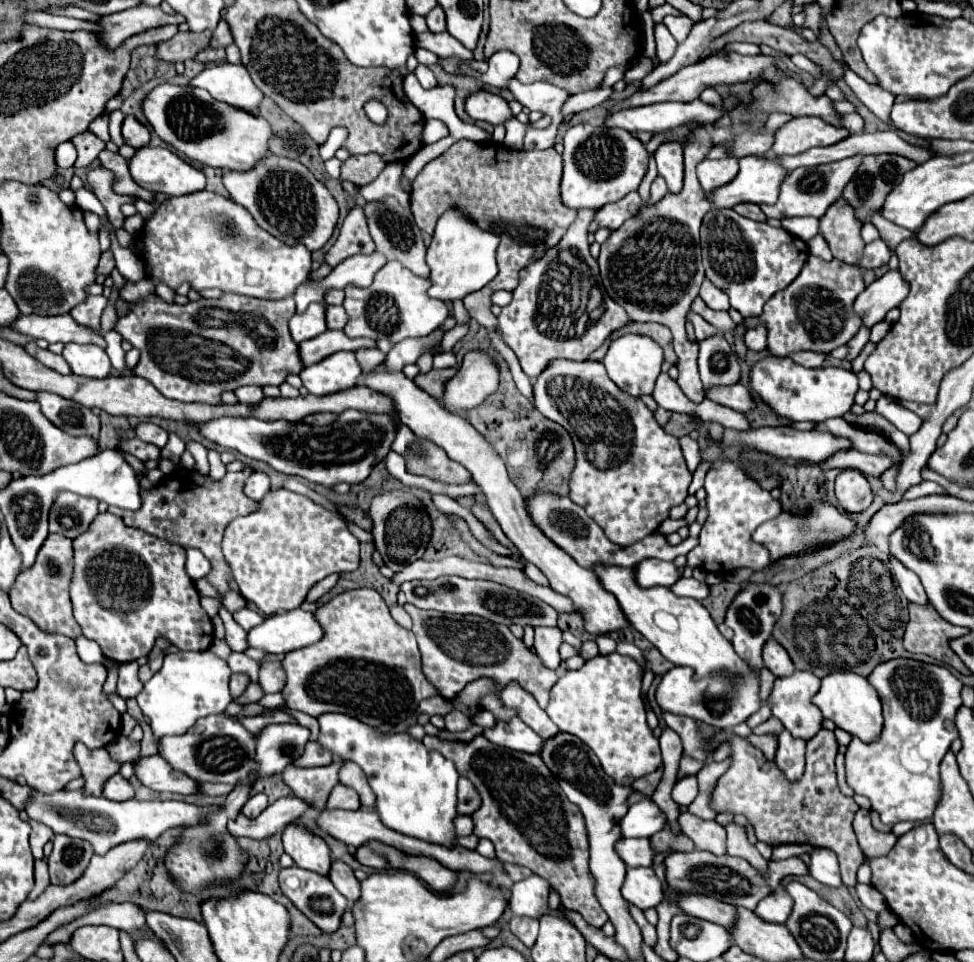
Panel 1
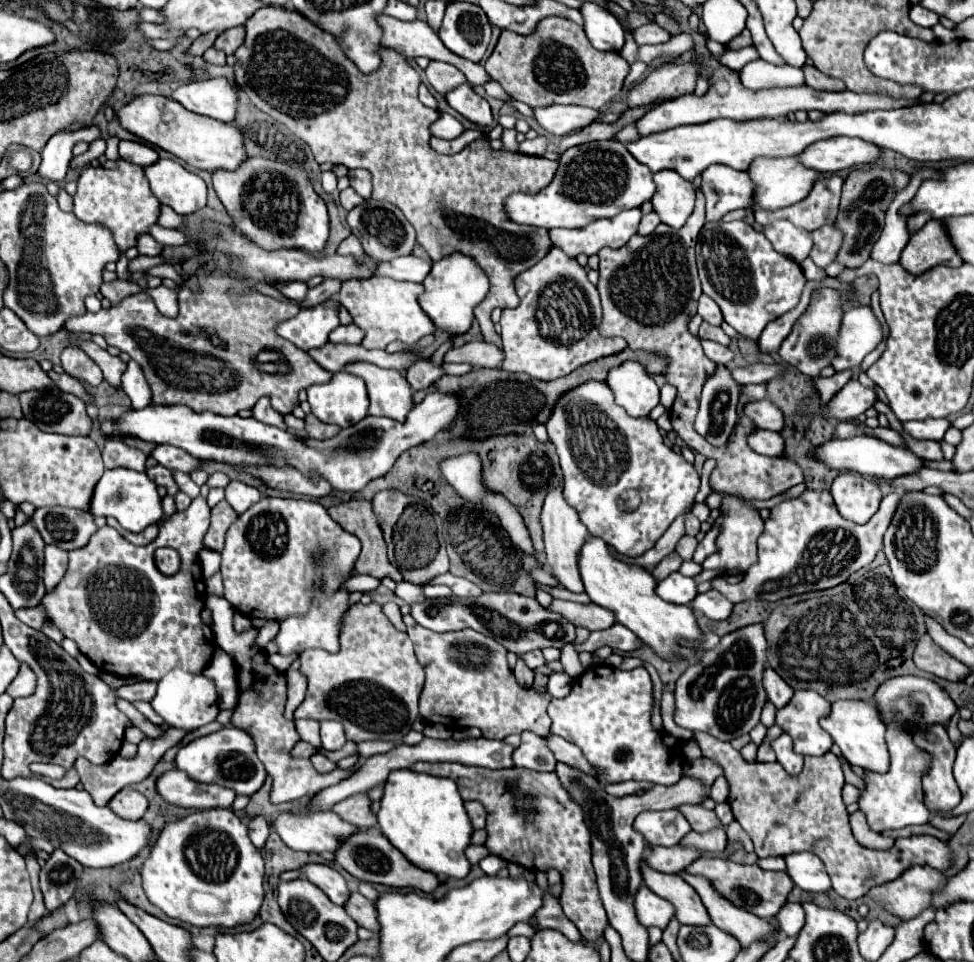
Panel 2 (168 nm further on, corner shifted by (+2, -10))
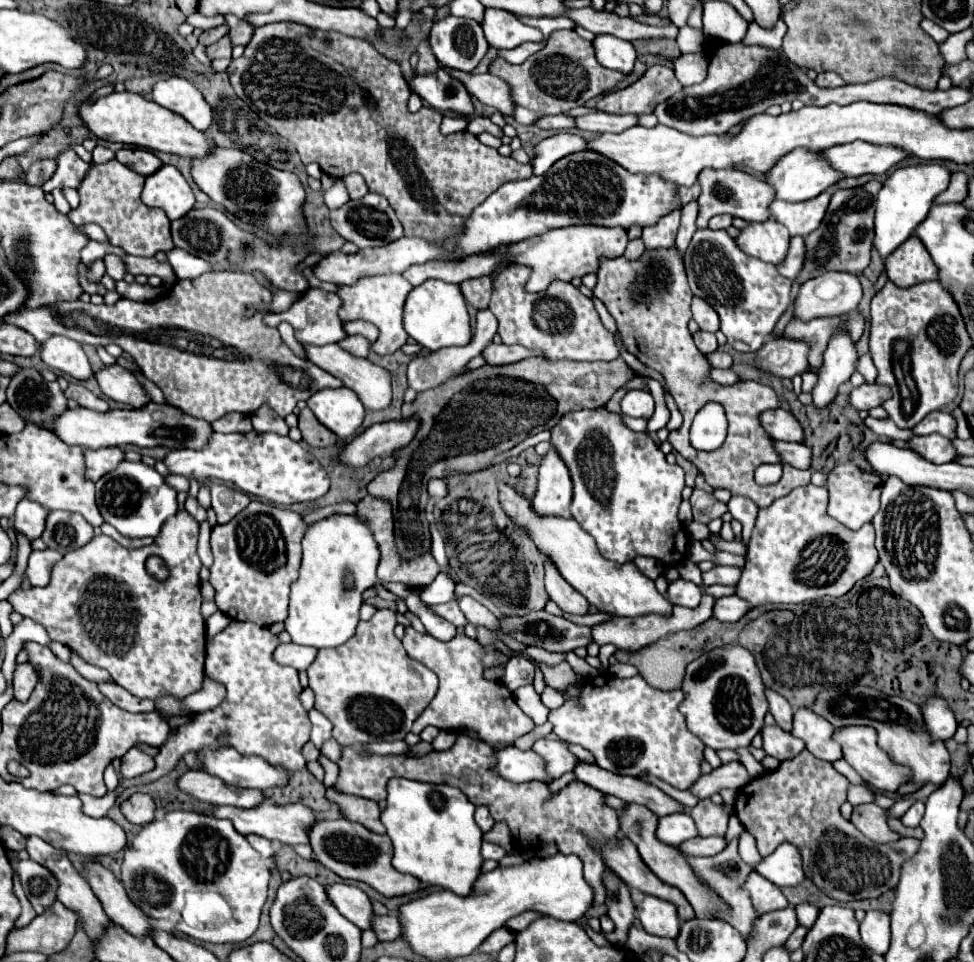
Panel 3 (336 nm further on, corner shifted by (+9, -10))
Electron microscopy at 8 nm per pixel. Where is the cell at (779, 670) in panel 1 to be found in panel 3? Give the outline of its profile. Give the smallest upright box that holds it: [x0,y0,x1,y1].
[766,689,794,733]

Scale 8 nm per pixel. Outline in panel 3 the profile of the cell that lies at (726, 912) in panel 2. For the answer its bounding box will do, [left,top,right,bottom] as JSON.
[620,803,722,919]

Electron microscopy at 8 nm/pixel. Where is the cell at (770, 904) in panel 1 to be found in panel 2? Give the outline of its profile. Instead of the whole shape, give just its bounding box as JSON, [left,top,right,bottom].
[775,903,805,937]

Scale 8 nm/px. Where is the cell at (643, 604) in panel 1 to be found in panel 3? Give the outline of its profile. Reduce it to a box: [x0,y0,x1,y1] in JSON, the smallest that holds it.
[498,481,672,617]

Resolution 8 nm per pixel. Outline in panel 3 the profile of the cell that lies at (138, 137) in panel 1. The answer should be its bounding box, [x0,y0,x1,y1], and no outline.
[116,149,162,177]

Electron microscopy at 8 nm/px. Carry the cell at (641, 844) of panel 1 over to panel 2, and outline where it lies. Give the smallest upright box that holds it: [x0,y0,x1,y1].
[643,847,699,873]

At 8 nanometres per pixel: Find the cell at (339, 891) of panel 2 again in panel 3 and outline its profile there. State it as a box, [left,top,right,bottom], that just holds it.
[326,883,372,929]

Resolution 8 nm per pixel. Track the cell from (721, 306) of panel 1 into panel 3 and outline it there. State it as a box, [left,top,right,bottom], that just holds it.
[692,297,720,333]

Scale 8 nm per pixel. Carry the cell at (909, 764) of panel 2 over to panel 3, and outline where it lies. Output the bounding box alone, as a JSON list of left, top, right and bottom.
[902,801,924,827]

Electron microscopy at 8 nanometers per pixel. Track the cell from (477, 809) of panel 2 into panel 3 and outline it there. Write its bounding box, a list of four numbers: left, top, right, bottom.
[476,807,494,833]

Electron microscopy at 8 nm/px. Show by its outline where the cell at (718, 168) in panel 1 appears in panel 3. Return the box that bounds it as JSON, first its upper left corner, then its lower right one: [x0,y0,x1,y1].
[696,169,774,229]

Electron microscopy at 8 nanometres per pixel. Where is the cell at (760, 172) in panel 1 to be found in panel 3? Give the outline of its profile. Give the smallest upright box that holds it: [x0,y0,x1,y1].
[768,149,846,201]

